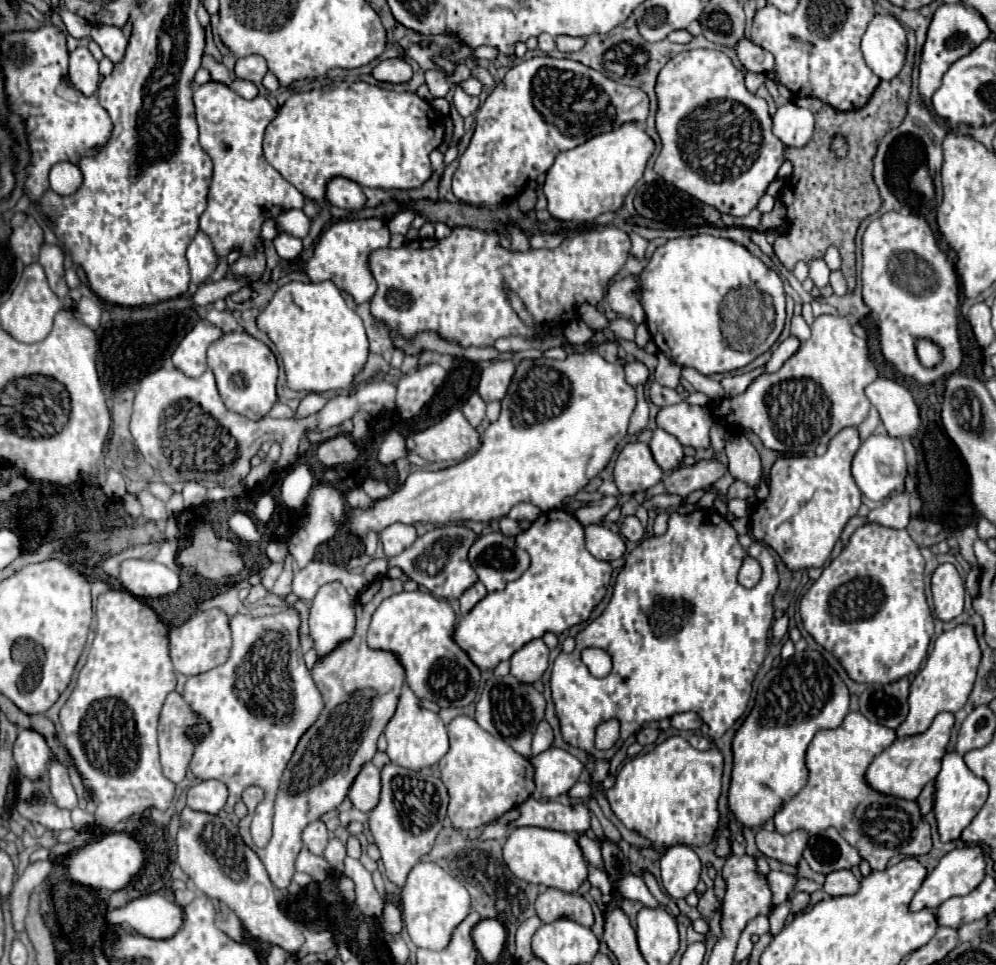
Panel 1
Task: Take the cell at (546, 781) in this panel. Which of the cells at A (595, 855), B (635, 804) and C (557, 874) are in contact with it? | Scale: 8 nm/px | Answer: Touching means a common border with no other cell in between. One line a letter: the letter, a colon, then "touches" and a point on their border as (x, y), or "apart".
A: apart
B: apart
C: apart

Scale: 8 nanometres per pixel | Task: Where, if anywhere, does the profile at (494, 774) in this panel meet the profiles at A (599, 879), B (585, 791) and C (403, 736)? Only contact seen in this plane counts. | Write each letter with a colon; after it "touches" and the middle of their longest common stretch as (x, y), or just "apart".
A: apart
B: apart
C: touches (448, 744)

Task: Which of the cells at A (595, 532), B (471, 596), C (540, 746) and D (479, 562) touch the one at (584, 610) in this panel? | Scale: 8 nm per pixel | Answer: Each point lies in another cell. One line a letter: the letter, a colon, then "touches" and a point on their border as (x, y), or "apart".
A: touches (590, 552)
B: touches (475, 605)
C: apart
D: touches (523, 573)

